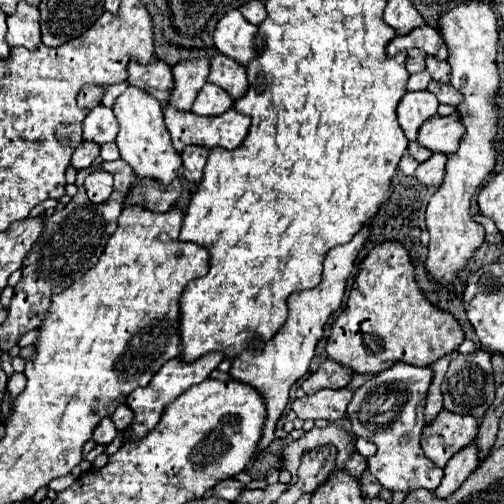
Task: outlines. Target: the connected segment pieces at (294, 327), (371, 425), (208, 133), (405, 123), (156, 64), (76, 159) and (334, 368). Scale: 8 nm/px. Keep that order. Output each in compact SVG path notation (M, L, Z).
M368 224L368 228L360 228L360 232L348 244L332 248L332 252L328 252L328 256L324 258L324 264L322 264L324 266L322 282L312 290L300 290L288 298L288 320L284 322L284 326L270 340L262 340L260 348L244 350L240 358L232 360L230 376L244 384L254 386L264 396L264 402L268 408L264 436L260 440L258 450L264 450L272 442L274 426L286 408L290 386L308 372L316 344L322 338L324 324L328 322L330 314L340 308L344 290L346 290L346 280L354 268L354 260L358 258L358 252L362 250L362 246L368 240L370 240L370 224Z
M394 364L362 384L354 392L352 404L348 404L352 432L358 438L370 440L378 448L376 454L368 458L368 470L390 492L412 492L416 488L434 490L442 482L442 468L436 468L420 448L420 432L426 426L424 402L430 382L430 368Z
M164 106L164 122L172 136L172 144L178 152L182 152L184 146L188 146L188 144L206 146L206 148L222 146L226 150L234 150L242 144L242 140L248 134L248 126L250 126L250 118L238 114L234 108L230 108L228 112L224 112L216 118L214 116L204 118L204 116L196 116L194 112L176 112L176 108L172 108L172 106Z
M428 90L406 92L406 96L400 100L396 108L396 114L408 140L416 140L418 128L436 114L436 108L438 108L438 100L436 96L432 96L432 92Z
M132 60L132 64L128 64L128 74L128 84L146 90L162 104L166 104L168 96L172 96L174 76L170 64L166 62L154 60L150 64L138 64Z
M82 142L82 144L76 148L76 152L72 154L72 166L74 166L76 170L88 168L98 154L100 154L100 144L96 144L96 142Z
M326 360L320 364L320 368L310 374L304 382L302 382L302 390L306 394L314 394L318 390L324 388L344 388L352 378L352 370L340 366L334 360Z

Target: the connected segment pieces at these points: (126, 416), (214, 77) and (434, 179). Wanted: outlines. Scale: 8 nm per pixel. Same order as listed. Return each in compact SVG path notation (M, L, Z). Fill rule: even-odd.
M120 404L120 408L116 408L116 412L112 414L112 420L118 430L126 430L134 420L134 412L128 408L128 404Z
M218 54L212 58L212 70L210 70L208 82L214 82L220 88L224 88L234 100L240 98L248 90L244 66L224 54Z
M432 154L426 162L422 162L414 176L426 184L426 186L438 186L442 184L444 178L444 164L446 164L446 154Z

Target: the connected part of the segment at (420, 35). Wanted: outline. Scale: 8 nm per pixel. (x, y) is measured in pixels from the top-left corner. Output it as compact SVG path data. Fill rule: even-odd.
M422 26L416 28L410 34L404 36L396 36L396 40L392 40L388 44L388 56L390 52L402 52L402 50L410 50L410 48L420 48L430 56L436 56L438 60L446 60L448 58L448 46L444 42L444 38L440 36L440 32L436 28L430 26Z

